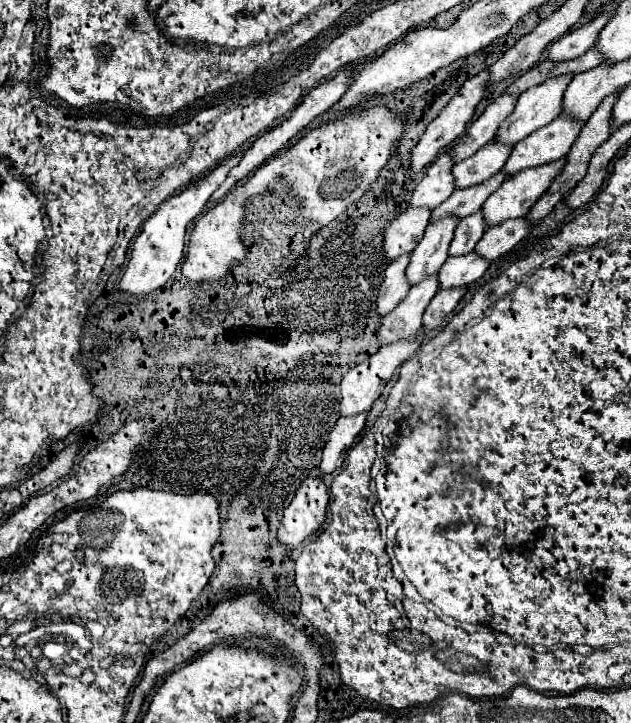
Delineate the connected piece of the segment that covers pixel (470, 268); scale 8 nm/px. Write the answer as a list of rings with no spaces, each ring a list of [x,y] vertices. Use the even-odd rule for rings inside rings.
[[[474,251],[462,257],[448,257],[446,263],[438,271],[438,283],[440,289],[456,289],[466,287],[474,281],[478,281],[484,271],[488,269],[490,261],[476,255]]]

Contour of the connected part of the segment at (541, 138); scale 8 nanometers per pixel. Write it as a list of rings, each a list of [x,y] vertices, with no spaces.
[[[568,117],[554,119],[552,123],[534,131],[532,135],[516,143],[516,147],[512,147],[512,153],[508,157],[508,163],[502,167],[502,173],[512,177],[518,171],[562,159],[578,137],[580,127],[582,123],[574,123]]]

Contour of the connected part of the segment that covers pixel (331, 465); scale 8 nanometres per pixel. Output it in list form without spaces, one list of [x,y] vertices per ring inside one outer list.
[[[360,413],[360,415],[354,415],[354,417],[340,417],[336,421],[336,425],[330,433],[330,439],[324,447],[324,453],[322,453],[320,477],[326,477],[326,475],[334,473],[336,469],[342,467],[348,449],[352,447],[356,435],[362,431],[362,427],[366,423],[366,415],[368,413]]]

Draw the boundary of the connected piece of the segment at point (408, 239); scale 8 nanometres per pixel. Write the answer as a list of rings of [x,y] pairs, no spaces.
[[[406,209],[384,229],[384,251],[388,261],[412,253],[428,227],[428,209]]]

